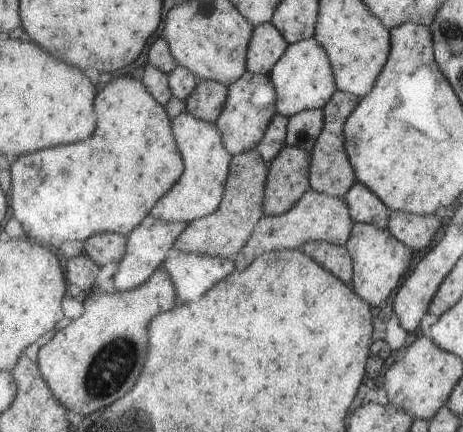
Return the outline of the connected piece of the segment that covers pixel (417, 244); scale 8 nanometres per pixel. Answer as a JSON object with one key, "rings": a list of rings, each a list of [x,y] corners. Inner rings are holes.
{"rings":[[[390,211],[387,229],[396,240],[413,252],[420,252],[430,244],[442,221],[435,213],[415,215],[404,211]]]}

